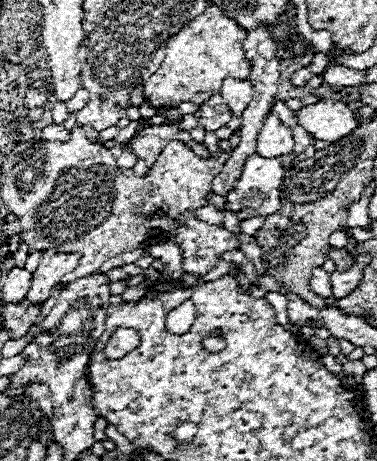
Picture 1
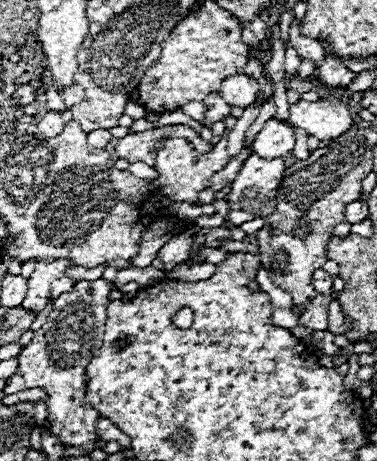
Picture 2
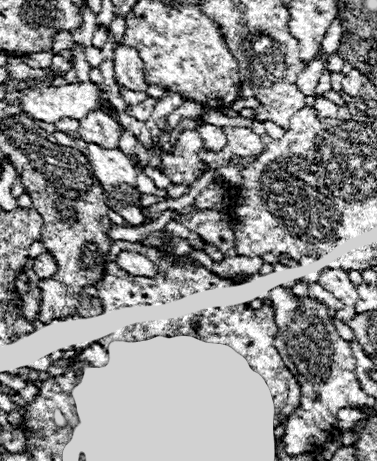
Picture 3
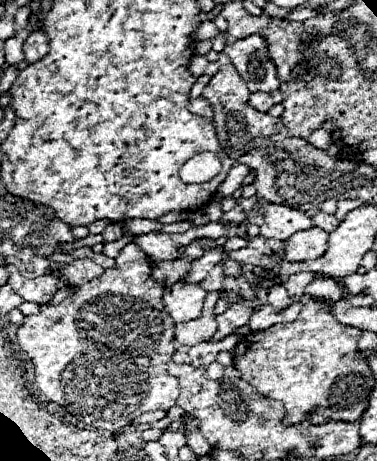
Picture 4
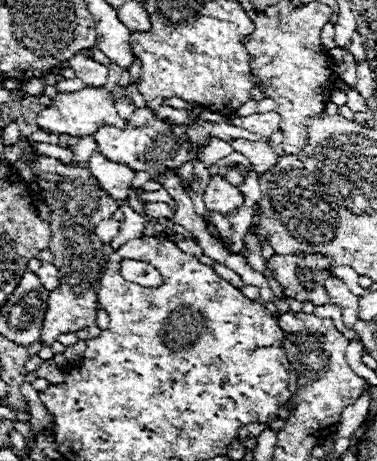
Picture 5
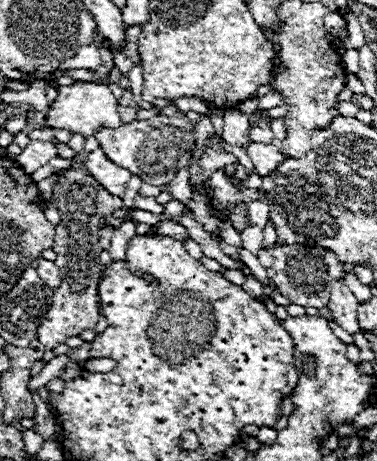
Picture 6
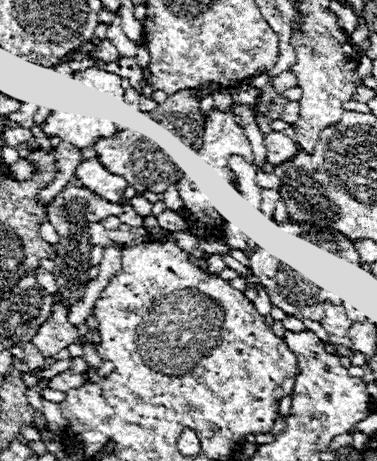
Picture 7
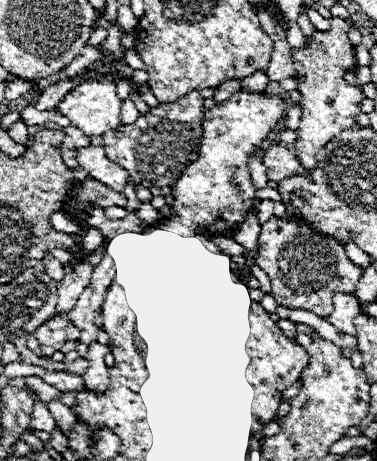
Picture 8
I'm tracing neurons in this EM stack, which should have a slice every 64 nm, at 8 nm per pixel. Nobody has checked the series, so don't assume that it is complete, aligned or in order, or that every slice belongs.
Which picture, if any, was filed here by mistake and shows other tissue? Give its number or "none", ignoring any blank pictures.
none

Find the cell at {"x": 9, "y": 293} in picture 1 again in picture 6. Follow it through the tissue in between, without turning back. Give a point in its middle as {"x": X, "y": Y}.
{"x": 370, "y": 315}

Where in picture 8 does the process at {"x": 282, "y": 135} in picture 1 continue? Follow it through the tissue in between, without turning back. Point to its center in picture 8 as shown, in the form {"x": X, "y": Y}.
{"x": 155, "y": 151}

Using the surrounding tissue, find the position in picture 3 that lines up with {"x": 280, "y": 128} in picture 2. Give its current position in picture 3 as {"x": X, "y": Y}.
{"x": 91, "y": 116}

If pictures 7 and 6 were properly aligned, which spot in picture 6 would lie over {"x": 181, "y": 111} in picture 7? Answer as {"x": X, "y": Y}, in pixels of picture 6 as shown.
{"x": 176, "y": 119}

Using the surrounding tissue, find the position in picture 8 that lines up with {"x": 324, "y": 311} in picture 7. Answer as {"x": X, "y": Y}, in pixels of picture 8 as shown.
{"x": 331, "y": 298}

